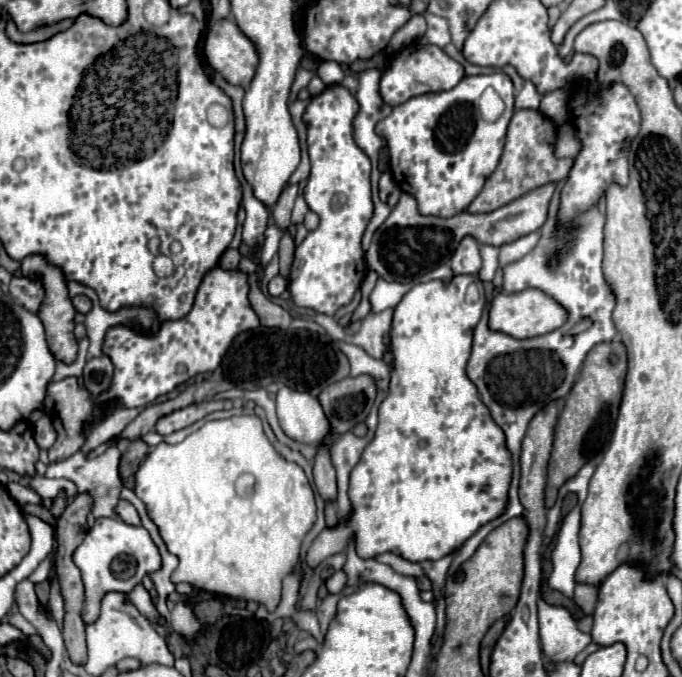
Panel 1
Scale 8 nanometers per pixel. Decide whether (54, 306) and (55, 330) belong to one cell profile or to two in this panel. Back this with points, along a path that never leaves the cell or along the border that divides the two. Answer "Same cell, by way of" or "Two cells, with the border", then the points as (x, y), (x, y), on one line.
Same cell, by way of (51, 317)

